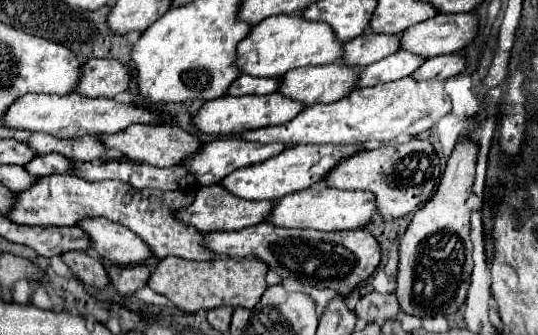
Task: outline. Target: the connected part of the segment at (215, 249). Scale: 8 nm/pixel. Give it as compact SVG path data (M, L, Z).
M261 222L257 226L249 226L249 230L209 232L203 242L205 248L209 248L209 252L213 252L215 256L261 258L281 278L295 278L299 282L309 282L317 288L333 288L343 296L347 296L359 282L367 280L381 260L379 244L363 228L349 232L321 232L277 228Z

